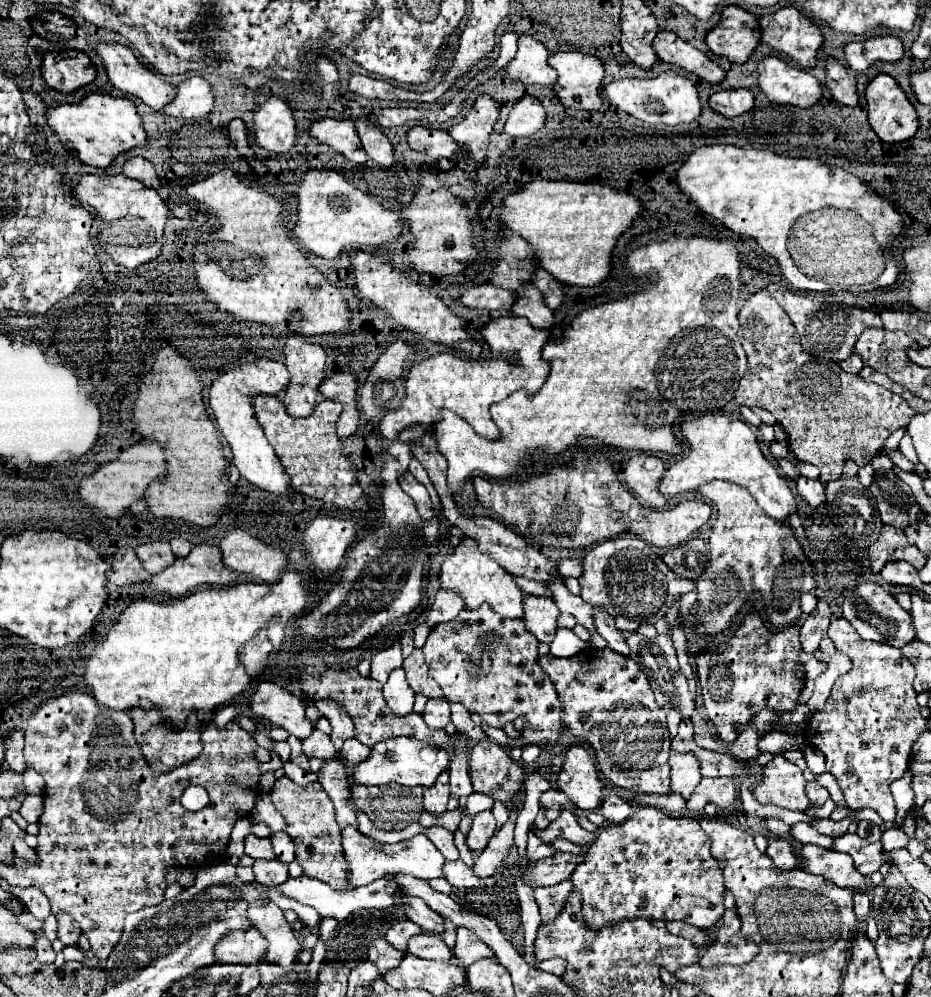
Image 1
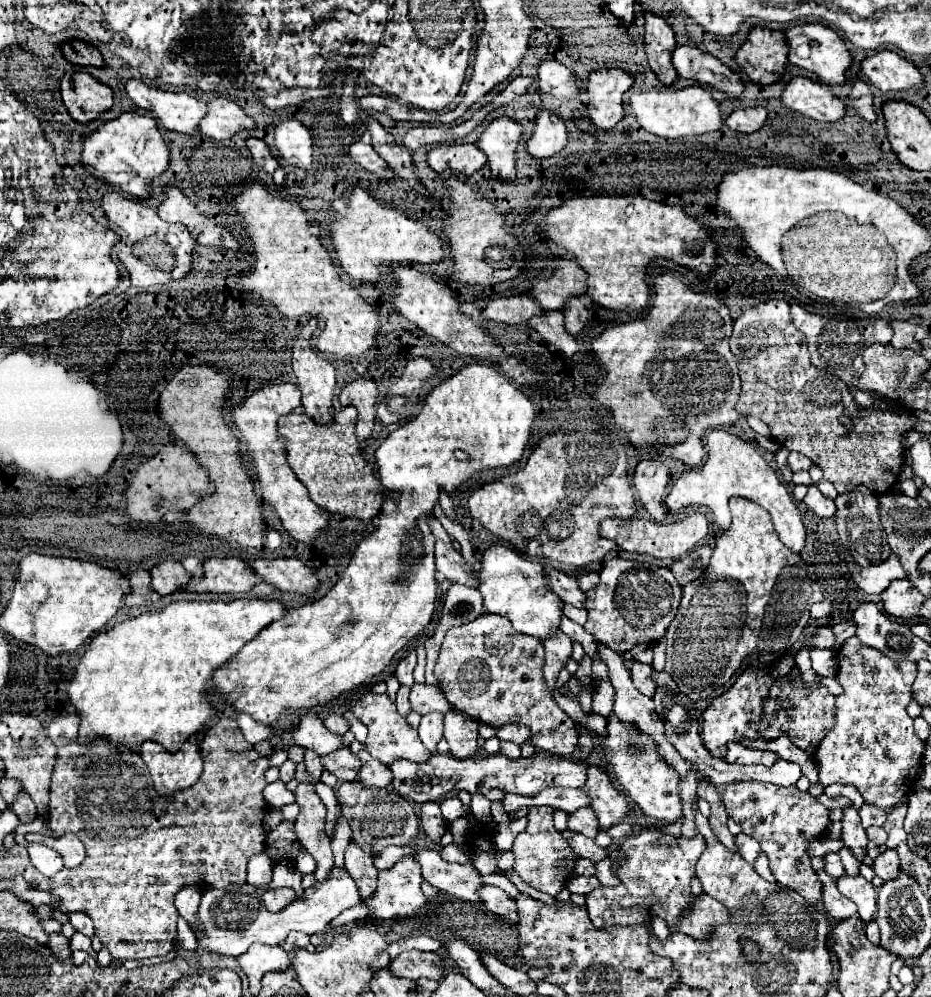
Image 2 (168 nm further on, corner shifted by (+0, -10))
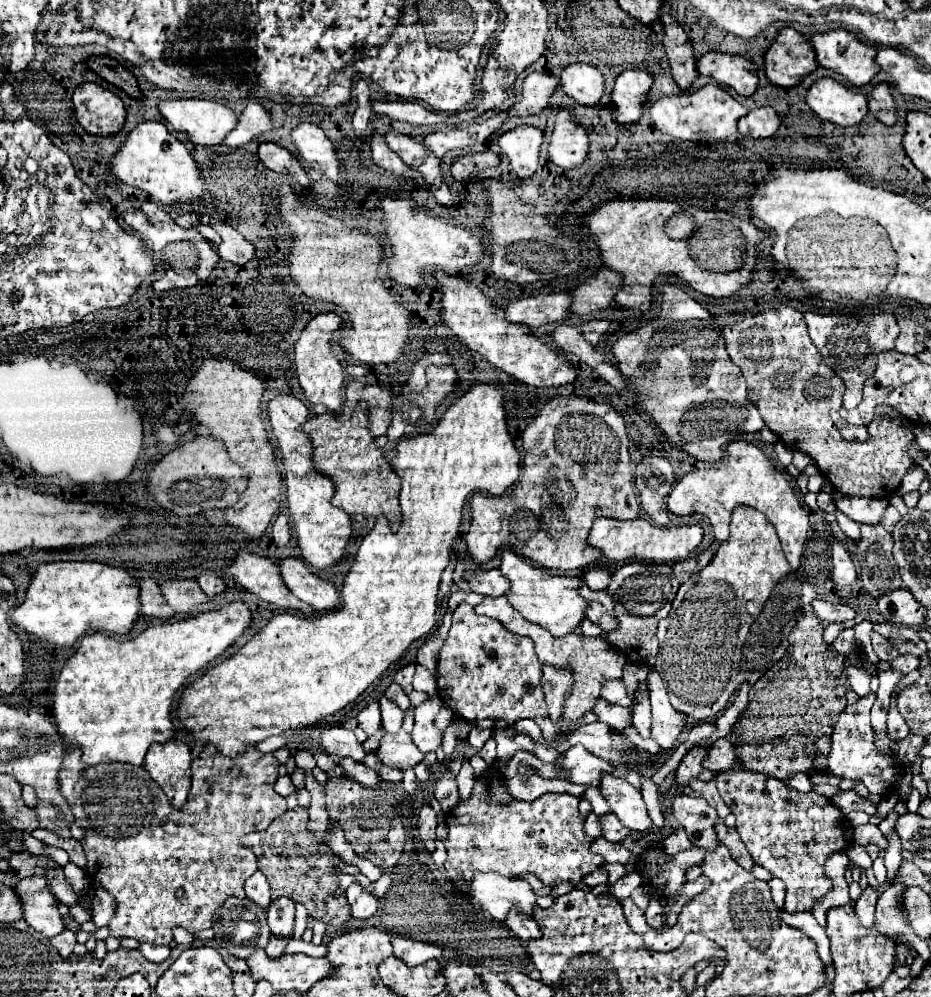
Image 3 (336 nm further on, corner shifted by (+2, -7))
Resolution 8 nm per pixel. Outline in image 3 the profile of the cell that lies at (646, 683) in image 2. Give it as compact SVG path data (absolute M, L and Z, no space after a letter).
M648 672L646 682L648 682L648 692L650 692L650 704L652 704L652 738L664 750L670 750L674 748L686 724L686 716L672 708L668 700L668 692L658 672Z

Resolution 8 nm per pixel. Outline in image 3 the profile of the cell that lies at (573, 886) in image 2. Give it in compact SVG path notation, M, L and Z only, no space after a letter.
M598 868L598 870L590 872L590 874L586 874L586 876L582 878L582 882L584 882L586 886L598 886L598 884L608 882L608 874L606 874L602 868Z

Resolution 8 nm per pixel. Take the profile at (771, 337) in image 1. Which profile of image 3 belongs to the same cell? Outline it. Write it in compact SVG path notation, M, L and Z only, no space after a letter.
M778 306L768 312L746 316L726 326L722 332L732 362L740 366L746 378L748 400L758 408L766 426L792 452L808 454L836 492L844 496L876 498L890 498L898 492L902 476L914 464L906 454L906 444L914 434L906 434L894 420L880 418L868 424L868 440L864 442L848 442L840 436L832 412L839 414L842 408L844 382L822 362L798 310Z

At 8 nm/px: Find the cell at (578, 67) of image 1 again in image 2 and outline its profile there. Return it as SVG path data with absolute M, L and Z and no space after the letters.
M600 69L588 81L588 113L594 125L612 129L624 113L624 93L634 85L630 73L622 69Z

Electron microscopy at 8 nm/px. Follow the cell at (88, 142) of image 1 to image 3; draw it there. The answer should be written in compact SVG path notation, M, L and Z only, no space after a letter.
M148 120L136 124L134 130L128 132L124 144L110 158L108 170L114 174L116 180L148 192L152 200L166 206L174 202L192 202L192 200L212 202L210 194L204 190L200 182L200 174L192 154L178 138L174 138L166 130L162 122Z

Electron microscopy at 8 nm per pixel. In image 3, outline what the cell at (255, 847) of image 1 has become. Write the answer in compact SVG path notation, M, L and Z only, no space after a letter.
M256 870L248 880L246 880L246 896L250 900L254 900L258 906L268 908L270 904L270 886L268 880L264 878L264 874L260 870Z

